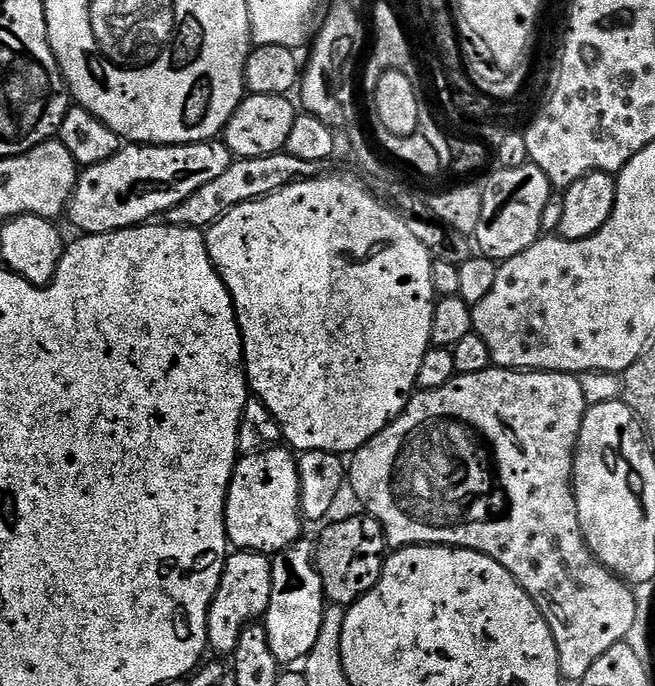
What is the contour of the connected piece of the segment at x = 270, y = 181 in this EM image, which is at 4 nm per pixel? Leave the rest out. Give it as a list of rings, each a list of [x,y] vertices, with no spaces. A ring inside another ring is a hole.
[[[288,151],[275,152],[262,158],[236,158],[219,178],[213,178],[190,194],[178,206],[171,208],[166,214],[167,223],[183,228],[199,228],[207,230],[214,222],[218,222],[229,210],[239,204],[251,200],[261,200],[264,196],[274,194],[286,186],[296,184],[300,180],[313,180],[329,171],[329,161],[302,162],[302,158],[294,158]]]

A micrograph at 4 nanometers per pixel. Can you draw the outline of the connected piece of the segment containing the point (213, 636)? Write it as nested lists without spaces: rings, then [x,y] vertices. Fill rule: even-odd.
[[[238,550],[229,555],[225,560],[223,578],[207,614],[207,640],[211,651],[224,656],[232,654],[242,630],[253,620],[259,619],[268,608],[272,586],[271,559],[265,553]]]

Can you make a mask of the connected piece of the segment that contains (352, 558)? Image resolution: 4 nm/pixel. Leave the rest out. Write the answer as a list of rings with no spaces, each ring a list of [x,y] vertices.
[[[348,516],[337,524],[329,523],[320,541],[314,544],[316,569],[322,578],[325,597],[333,604],[350,606],[366,595],[378,582],[386,559],[386,541],[382,526],[373,516]]]

